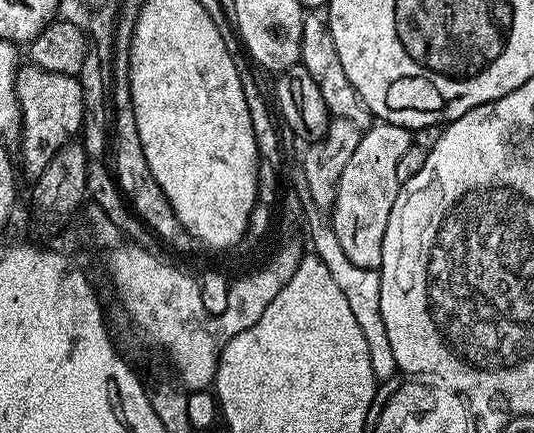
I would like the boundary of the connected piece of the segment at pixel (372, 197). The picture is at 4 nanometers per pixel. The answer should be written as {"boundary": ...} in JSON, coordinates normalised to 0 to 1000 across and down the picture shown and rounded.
{"boundary":[[[710,282],[680,300],[657,367],[633,411],[631,455],[618,513],[650,598],[670,617],[706,619],[715,603],[719,536],[745,453],[742,379],[772,337],[770,296]]]}

